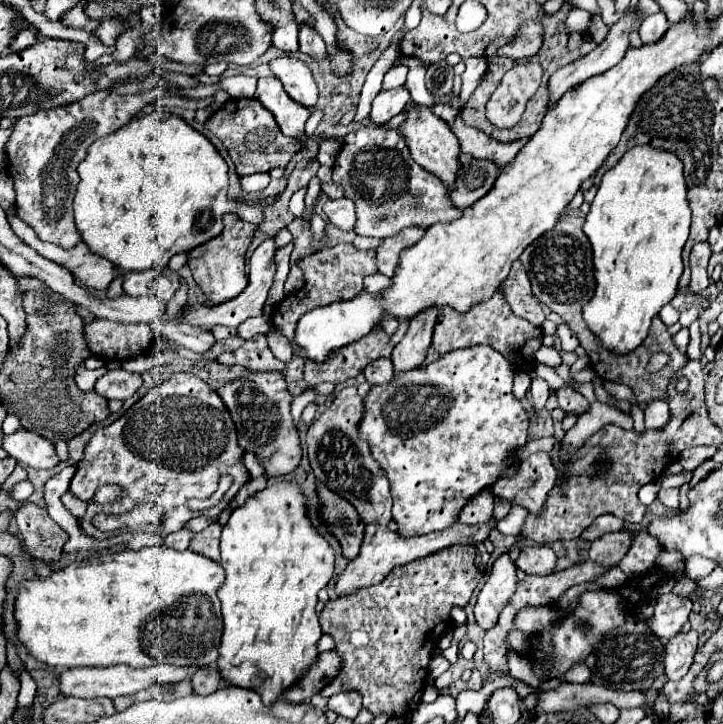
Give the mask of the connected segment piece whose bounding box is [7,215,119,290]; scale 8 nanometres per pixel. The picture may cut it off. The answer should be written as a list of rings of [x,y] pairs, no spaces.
[[[16,215],[8,216],[7,219],[10,221],[12,231],[26,245],[30,245],[32,249],[36,249],[46,259],[50,259],[50,261],[66,267],[72,275],[76,275],[88,287],[107,290],[113,279],[119,276],[119,271],[115,269],[110,261],[104,259],[104,257],[96,257],[94,253],[90,253],[90,249],[84,243],[80,243],[80,245],[76,245],[72,249],[62,249],[58,245],[40,241],[34,235],[34,231],[24,221],[20,221]]]

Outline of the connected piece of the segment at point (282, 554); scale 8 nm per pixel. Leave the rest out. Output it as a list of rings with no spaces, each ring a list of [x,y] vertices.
[[[278,481],[254,493],[242,507],[232,511],[230,521],[222,527],[220,551],[226,581],[218,589],[224,617],[218,669],[230,685],[256,689],[262,695],[262,701],[270,705],[280,699],[282,691],[294,685],[318,657],[316,643],[322,637],[322,631],[314,607],[318,591],[326,587],[334,575],[334,549],[312,525],[308,517],[308,499],[300,485],[296,481]]]

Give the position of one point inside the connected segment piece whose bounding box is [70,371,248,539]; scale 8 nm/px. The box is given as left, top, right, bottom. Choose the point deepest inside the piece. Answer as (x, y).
(173, 444)

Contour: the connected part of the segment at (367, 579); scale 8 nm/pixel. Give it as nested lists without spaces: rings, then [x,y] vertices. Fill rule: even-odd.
[[[456,519],[456,525],[450,525],[448,529],[442,529],[442,531],[436,531],[436,533],[426,533],[426,535],[420,535],[420,537],[400,537],[398,531],[390,531],[390,529],[380,529],[380,527],[368,525],[358,557],[348,563],[348,567],[344,569],[344,573],[336,581],[336,593],[344,595],[344,593],[350,593],[350,591],[354,591],[358,587],[374,585],[374,583],[382,581],[392,571],[392,567],[404,565],[404,563],[414,561],[418,557],[426,557],[426,555],[430,555],[430,553],[434,553],[438,549],[450,547],[454,543],[480,543],[480,541],[484,541],[488,537],[490,529],[492,529],[492,523],[466,525],[460,519]]]

